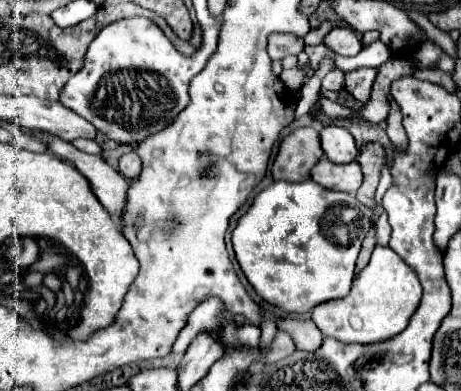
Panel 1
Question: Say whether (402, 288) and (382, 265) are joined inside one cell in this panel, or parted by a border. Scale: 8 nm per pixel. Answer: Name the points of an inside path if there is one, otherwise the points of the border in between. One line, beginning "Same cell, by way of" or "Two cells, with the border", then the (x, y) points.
Same cell, by way of (396, 285)

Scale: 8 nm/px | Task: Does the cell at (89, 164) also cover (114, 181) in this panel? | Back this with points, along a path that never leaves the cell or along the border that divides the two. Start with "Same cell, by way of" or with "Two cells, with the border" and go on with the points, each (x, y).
Same cell, by way of (98, 175)

